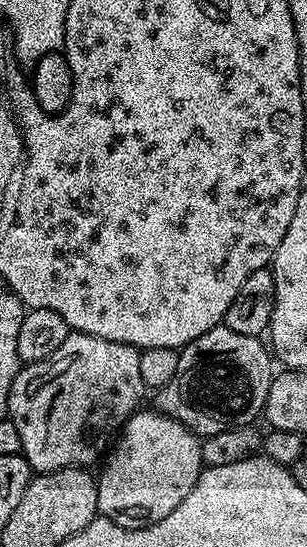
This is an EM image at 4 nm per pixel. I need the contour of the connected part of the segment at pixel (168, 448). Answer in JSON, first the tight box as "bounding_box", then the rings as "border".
{"bounding_box":[96,408,202,528],"border":[[[155,408],[137,409],[136,413],[124,423],[119,431],[120,439],[112,451],[107,451],[103,459],[104,467],[96,478],[98,492],[98,511],[103,517],[114,520],[114,524],[126,528],[142,528],[150,524],[158,524],[162,516],[170,516],[186,496],[196,487],[196,481],[202,469],[200,460],[201,439],[187,430],[181,422],[174,420],[169,414],[161,414]]]}

